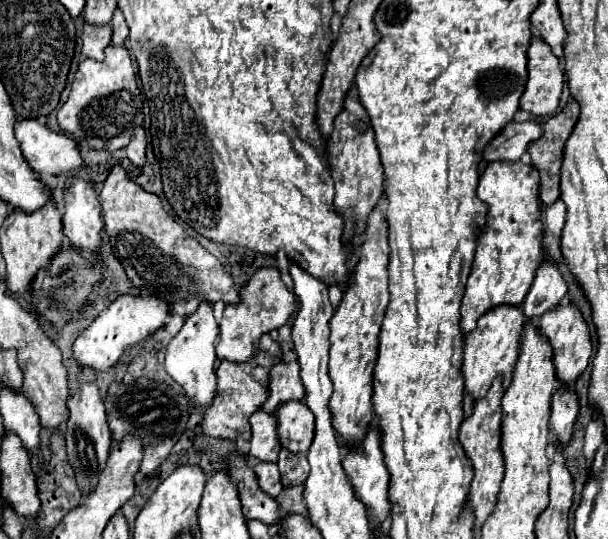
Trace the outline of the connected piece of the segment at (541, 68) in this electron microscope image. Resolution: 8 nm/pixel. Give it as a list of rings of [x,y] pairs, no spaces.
[[[533,38],[527,58],[529,80],[521,96],[521,110],[529,112],[531,116],[551,116],[559,106],[559,96],[563,90],[563,72],[559,68],[559,60],[539,38]]]

